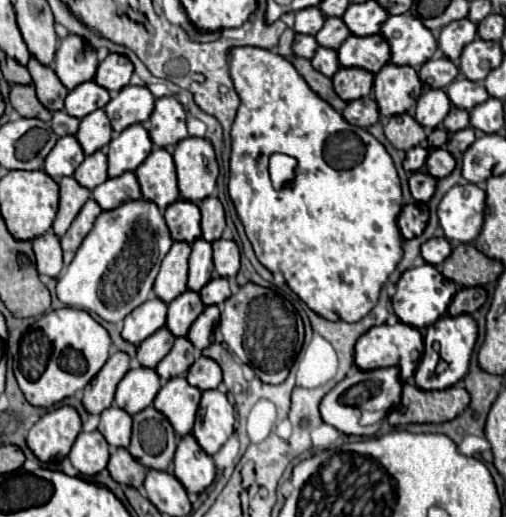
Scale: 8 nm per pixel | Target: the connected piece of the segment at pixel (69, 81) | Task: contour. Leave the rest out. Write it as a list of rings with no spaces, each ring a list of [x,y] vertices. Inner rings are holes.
[[[67,36],[59,42],[55,54],[55,74],[67,90],[77,88],[83,82],[91,82],[97,72],[95,50],[79,36]]]

